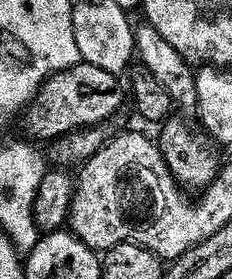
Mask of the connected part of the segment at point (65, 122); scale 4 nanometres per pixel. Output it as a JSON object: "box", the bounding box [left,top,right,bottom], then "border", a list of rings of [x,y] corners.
{"box":[26,63,126,139],"border":[[[83,63],[55,73],[44,82],[37,92],[36,100],[27,110],[26,118],[33,133],[38,137],[55,139],[67,133],[111,122],[112,116],[124,105],[126,89],[120,86],[120,81],[121,78],[115,73]]]}

